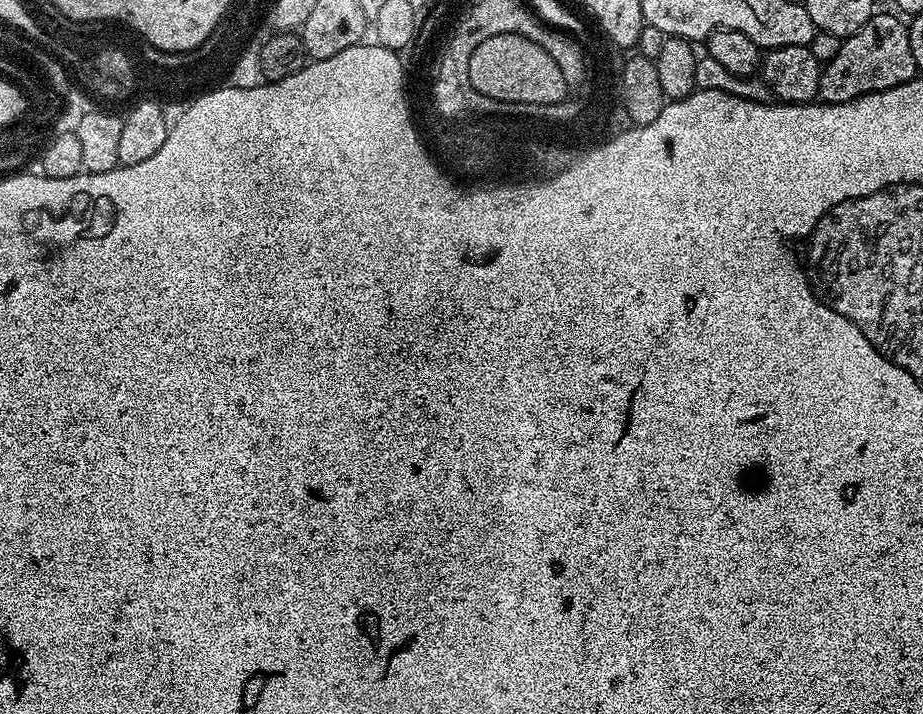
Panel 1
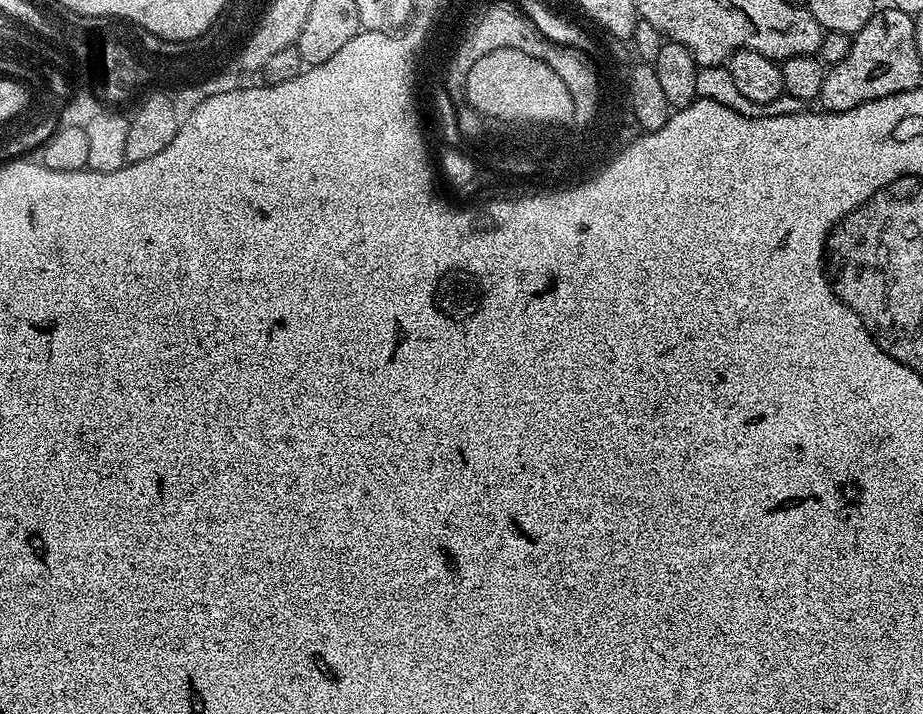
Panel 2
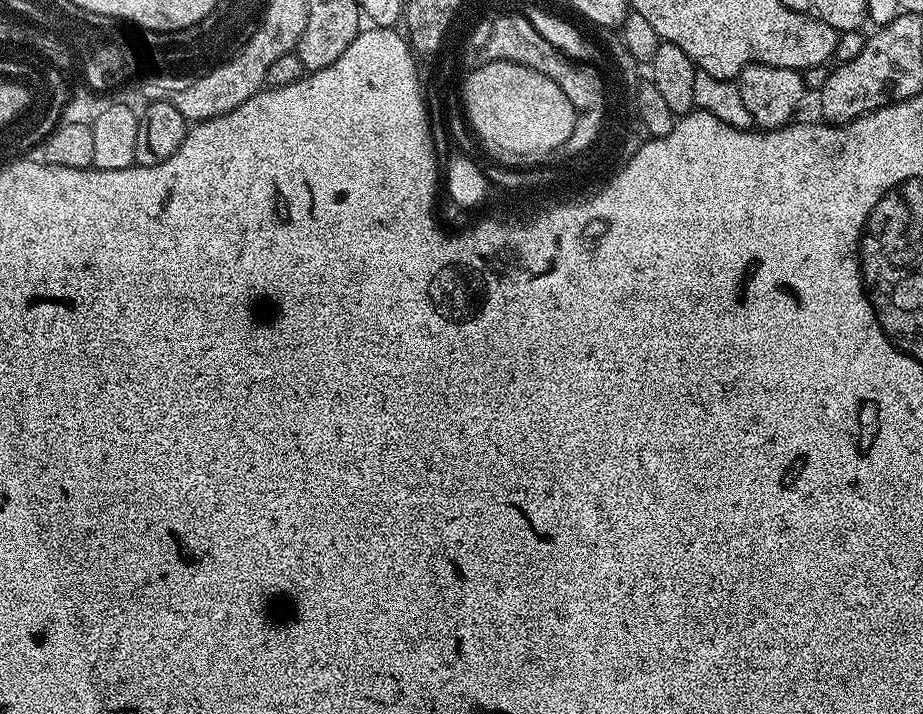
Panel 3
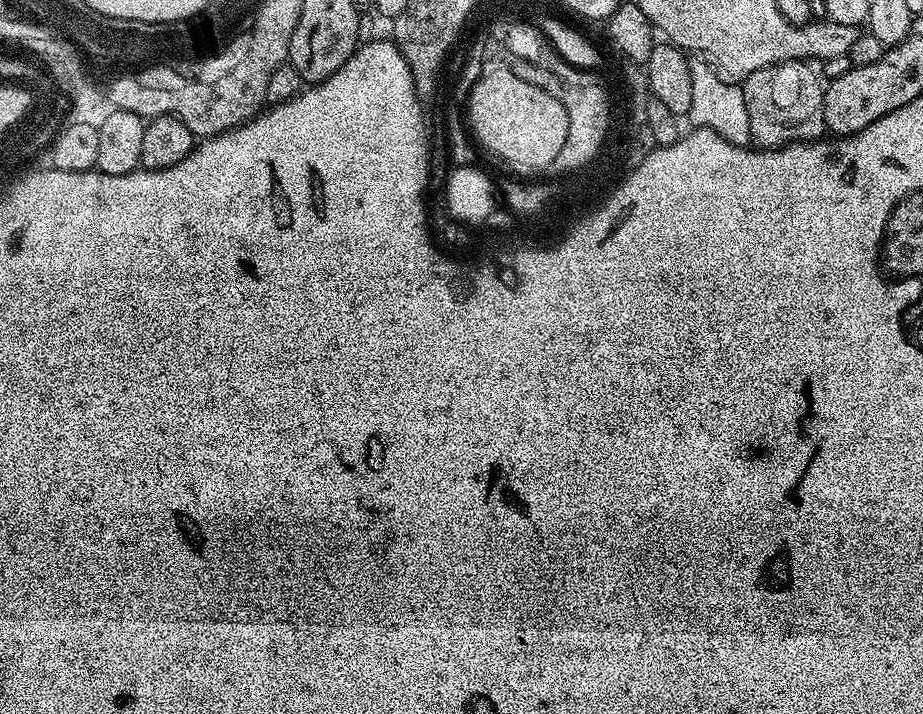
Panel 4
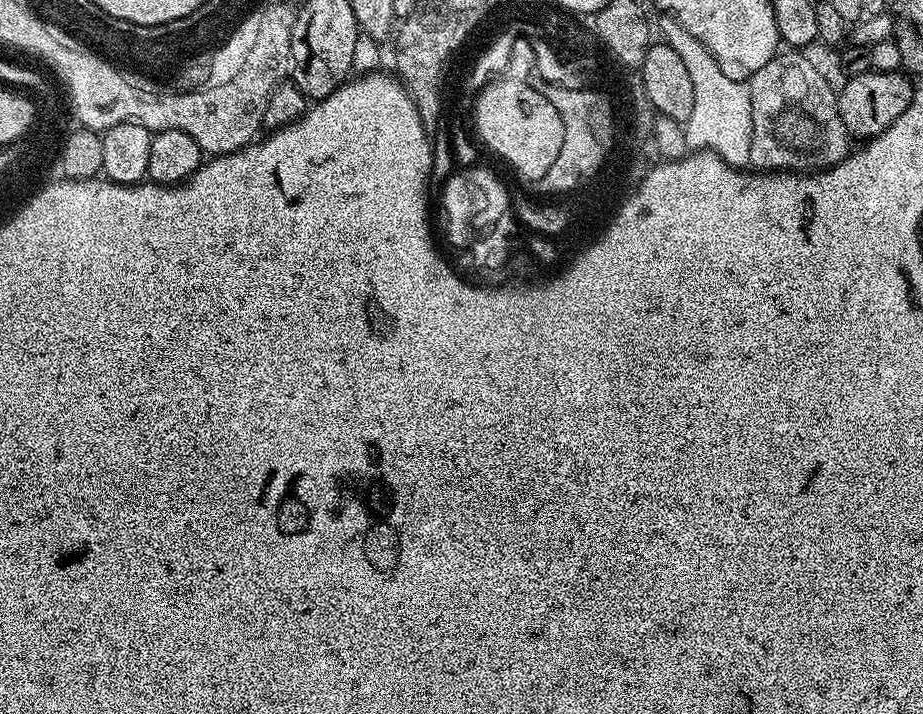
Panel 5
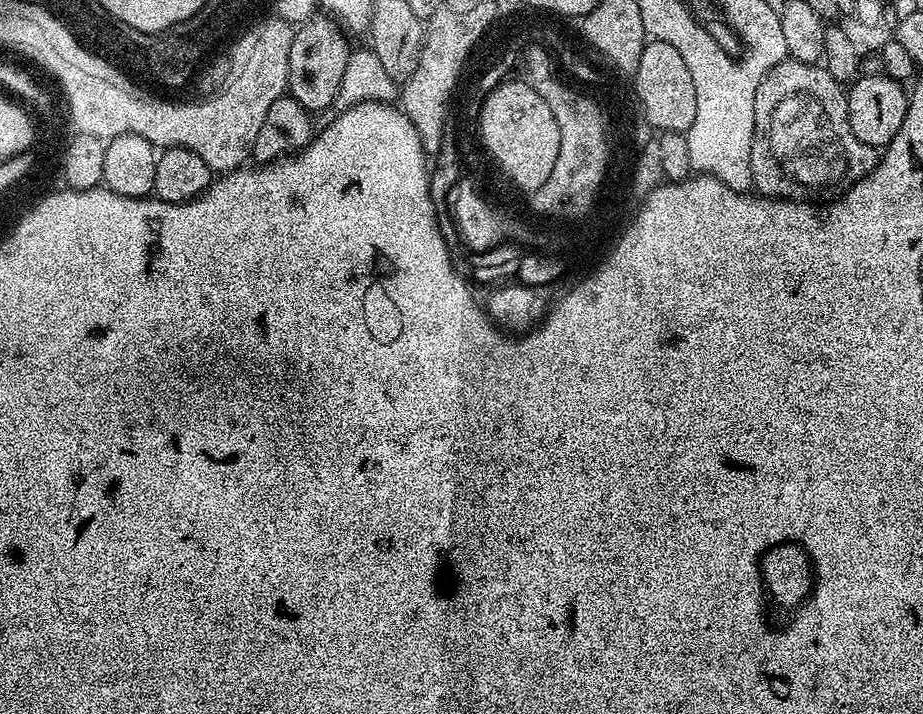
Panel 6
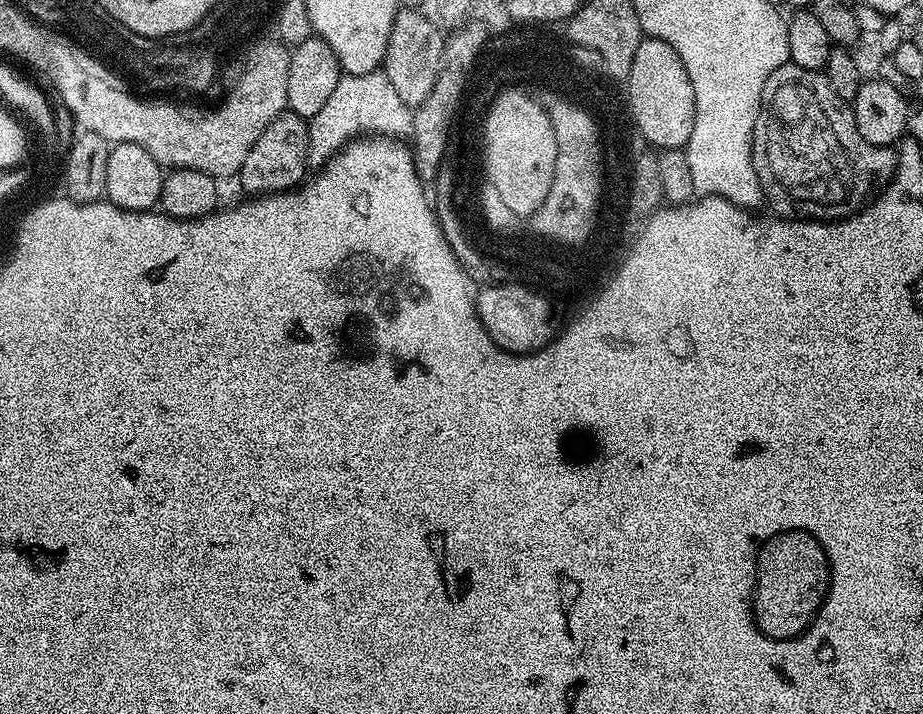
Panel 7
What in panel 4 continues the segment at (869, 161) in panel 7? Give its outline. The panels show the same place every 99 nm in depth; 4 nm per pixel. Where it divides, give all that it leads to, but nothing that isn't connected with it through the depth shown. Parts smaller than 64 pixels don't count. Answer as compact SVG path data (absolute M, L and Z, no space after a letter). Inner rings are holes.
M787 60L754 70L743 82L746 114L750 114L751 143L757 149L784 148L788 144L815 142L825 135L824 89L811 63Z

